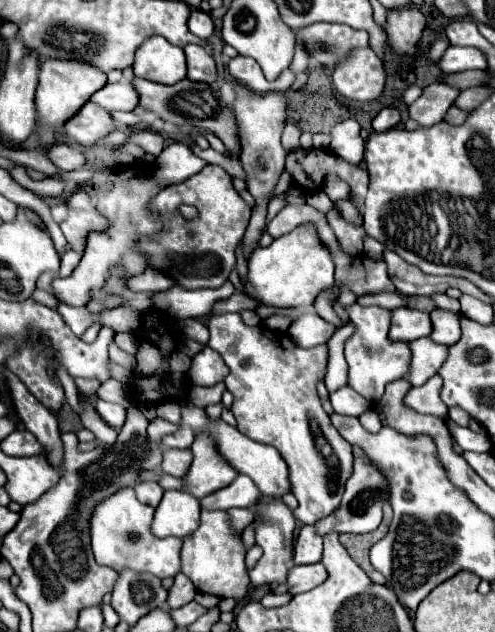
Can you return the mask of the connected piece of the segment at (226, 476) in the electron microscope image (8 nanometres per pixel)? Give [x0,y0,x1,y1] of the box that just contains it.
[183,436,237,498]

